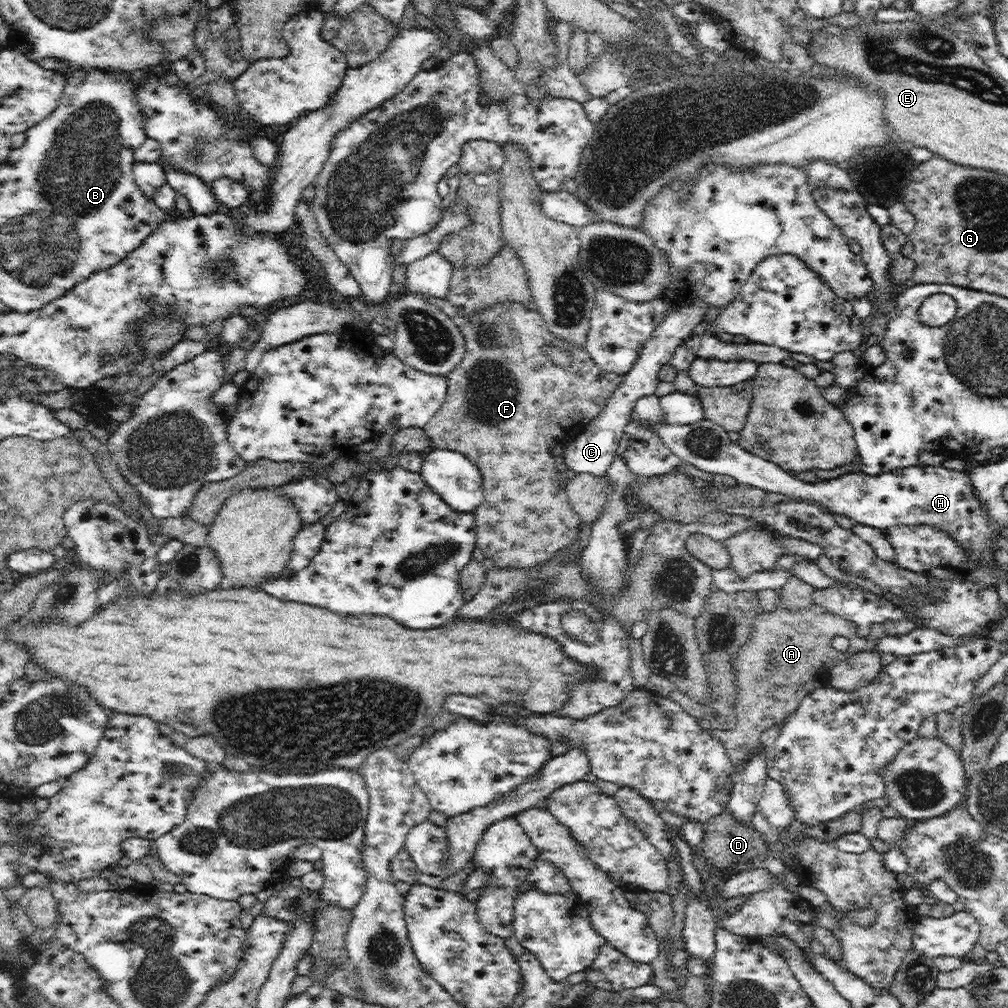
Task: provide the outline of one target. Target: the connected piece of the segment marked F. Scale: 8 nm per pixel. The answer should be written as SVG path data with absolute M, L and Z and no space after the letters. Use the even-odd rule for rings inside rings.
M506 301L505 303L493 304L491 307L485 308L482 311L476 311L471 315L466 315L465 318L461 317L459 319L459 329L465 340L463 360L452 370L452 373L446 376L447 396L445 402L438 409L438 412L432 416L432 419L426 424L423 430L428 438L430 438L433 448L461 452L480 469L481 475L483 476L483 504L480 504L473 511L476 525L477 547L482 550L485 556L491 558L498 569L527 569L528 567L549 561L558 550L562 550L568 544L572 544L575 540L578 540L578 534L580 534L583 526L580 517L574 512L572 505L568 503L567 490L564 484L559 484L558 479L556 479L558 478L560 470L556 468L550 449L558 440L568 440L580 428L583 430L586 429L592 423L592 420L596 419L596 416L598 416L604 406L606 406L606 403L608 403L608 400L614 394L614 390L624 382L624 375L601 370L585 348L576 346L571 342L566 342L559 336L552 334L543 321L541 313L534 308L528 309L524 303ZM548 344L552 344L568 352L572 359L568 368L556 366L542 352L542 347Z

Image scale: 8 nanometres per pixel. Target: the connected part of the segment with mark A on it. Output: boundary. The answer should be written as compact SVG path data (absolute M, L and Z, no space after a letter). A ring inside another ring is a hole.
M778 603L776 610L763 610L756 615L753 620L752 640L732 659L737 686L737 723L732 730L717 733L734 770L759 748L760 734L764 730L774 724L784 723L787 716L796 712L805 696L828 684L829 672L834 666L846 660L850 654L877 650L876 645L884 636L887 634L883 623L872 624L868 637L862 637L855 622L843 619L816 603L791 612ZM836 636L846 637L850 641L848 652L832 647L832 640Z

